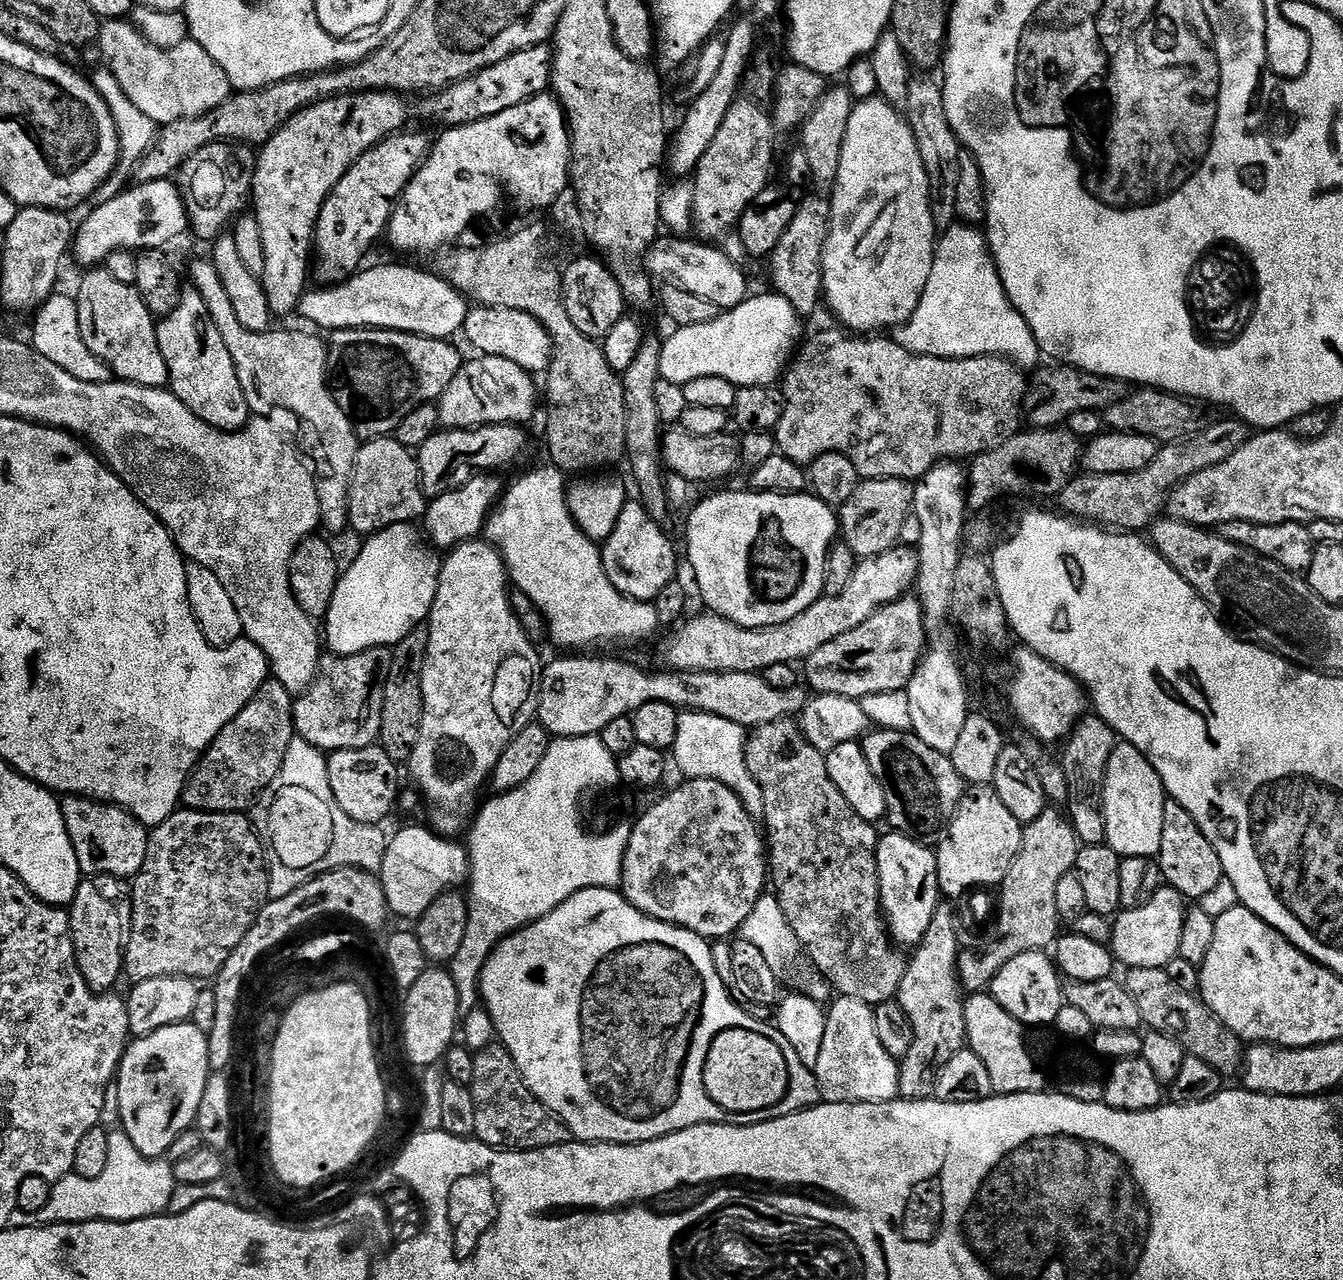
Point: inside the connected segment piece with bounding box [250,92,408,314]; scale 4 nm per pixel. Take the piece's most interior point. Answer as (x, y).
(296, 169)

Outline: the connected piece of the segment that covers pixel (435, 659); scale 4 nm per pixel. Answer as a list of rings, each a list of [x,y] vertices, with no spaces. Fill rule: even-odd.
[[[484,538],[466,540],[457,548],[451,549],[443,557],[440,566],[440,577],[438,578],[437,596],[434,598],[432,611],[426,619],[428,625],[428,649],[426,650],[424,669],[422,670],[422,702],[424,703],[422,730],[418,730],[418,742],[414,746],[411,758],[406,762],[406,768],[412,771],[412,780],[417,784],[413,785],[426,801],[426,808],[428,804],[429,821],[427,820],[427,823],[436,835],[449,838],[460,838],[465,835],[470,821],[478,811],[478,801],[481,799],[480,791],[483,790],[484,784],[486,788],[486,785],[491,781],[494,766],[498,766],[498,758],[502,758],[502,754],[506,750],[506,746],[510,746],[514,734],[518,734],[518,730],[522,730],[527,724],[533,723],[537,719],[540,702],[542,660],[540,664],[540,656],[536,653],[537,645],[530,638],[526,638],[526,630],[522,630],[522,626],[516,617],[516,612],[512,609],[508,568],[504,564],[504,559],[500,556],[500,550],[489,541],[488,544],[484,541]]]

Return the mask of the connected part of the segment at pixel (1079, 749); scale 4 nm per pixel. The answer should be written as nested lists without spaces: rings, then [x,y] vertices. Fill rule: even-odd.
[[[1085,714],[1076,723],[1066,743],[1063,745],[1064,756],[1062,763],[1064,773],[1068,779],[1068,802],[1066,815],[1072,821],[1072,829],[1076,839],[1084,846],[1098,846],[1105,843],[1106,822],[1103,820],[1103,806],[1101,804],[1101,792],[1104,789],[1104,776],[1107,774],[1107,762],[1111,752],[1118,743],[1116,731],[1095,714]]]

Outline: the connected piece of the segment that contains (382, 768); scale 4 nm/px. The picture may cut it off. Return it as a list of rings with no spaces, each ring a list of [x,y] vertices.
[[[379,746],[359,748],[358,750],[338,750],[328,756],[328,773],[330,774],[330,790],[334,790],[334,798],[338,806],[354,822],[359,824],[383,825],[384,819],[397,807],[402,785],[397,761],[390,758]]]

